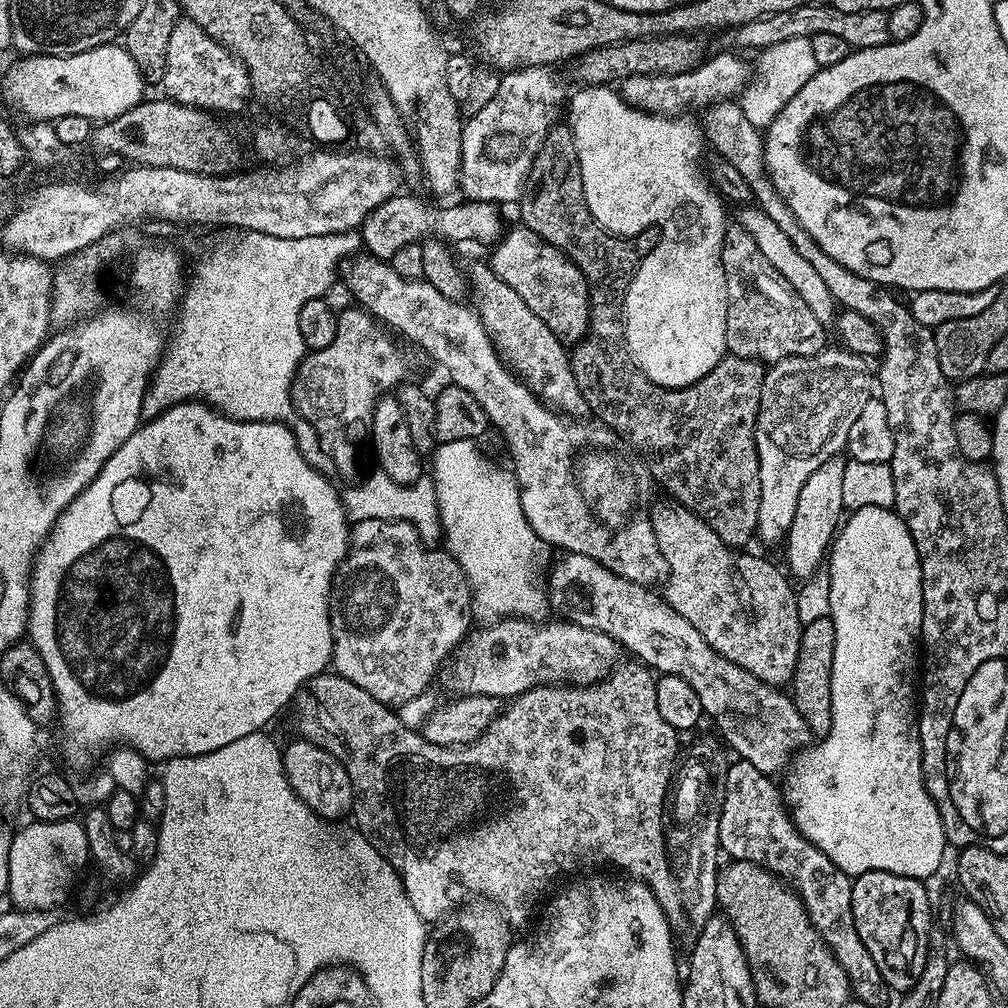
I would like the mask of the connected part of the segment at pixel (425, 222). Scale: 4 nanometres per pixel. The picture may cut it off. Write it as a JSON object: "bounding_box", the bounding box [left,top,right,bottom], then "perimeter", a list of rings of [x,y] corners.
{"bounding_box":[358,194,506,261],"perimeter":[[[397,194],[382,202],[382,206],[372,211],[360,225],[358,231],[367,255],[391,261],[392,256],[398,254],[398,250],[411,244],[420,244],[425,238],[445,242],[477,240],[480,244],[492,246],[505,231],[506,223],[504,224],[503,218],[500,217],[501,209],[490,202],[465,199],[464,204],[456,202],[451,206],[434,208],[416,196],[404,195]]]}

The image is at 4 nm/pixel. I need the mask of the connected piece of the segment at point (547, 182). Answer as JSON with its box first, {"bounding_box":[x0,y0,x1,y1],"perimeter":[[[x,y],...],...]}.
{"bounding_box":[518,123,765,550],"perimeter":[[[557,123],[550,134],[546,134],[546,142],[542,142],[542,150],[538,150],[534,158],[518,207],[519,223],[559,252],[565,252],[588,283],[588,333],[571,349],[570,359],[574,382],[578,382],[578,390],[582,392],[589,413],[605,428],[613,428],[639,452],[653,481],[659,487],[661,484],[675,503],[706,522],[722,542],[737,550],[743,549],[747,545],[744,543],[756,536],[758,522],[760,463],[756,460],[756,415],[762,398],[765,365],[745,356],[725,354],[706,378],[685,388],[663,388],[640,372],[624,340],[624,293],[628,291],[632,275],[642,258],[662,243],[662,232],[655,227],[627,238],[614,236],[592,217],[582,190],[582,170],[574,146],[574,134],[567,123]]]}

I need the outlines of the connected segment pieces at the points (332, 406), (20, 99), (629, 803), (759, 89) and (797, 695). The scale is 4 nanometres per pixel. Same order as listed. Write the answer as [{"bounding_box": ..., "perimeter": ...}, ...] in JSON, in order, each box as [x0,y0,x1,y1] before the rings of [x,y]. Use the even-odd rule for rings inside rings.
[{"bounding_box":[292,306,405,476],"perimeter":[[[359,306],[351,307],[337,315],[334,342],[317,352],[308,352],[298,366],[292,383],[292,401],[298,414],[306,418],[314,430],[318,430],[318,438],[323,440],[324,449],[330,454],[333,469],[344,476],[352,476],[356,472],[356,447],[369,439],[376,401],[405,379],[404,356],[399,346],[387,336],[389,333],[381,327],[375,316]]]},{"bounding_box":[4,43,146,122],"perimeter":[[[119,43],[94,46],[69,56],[26,56],[17,59],[17,64],[4,76],[4,96],[29,121],[46,120],[55,122],[70,114],[78,114],[93,122],[113,120],[126,114],[135,104],[145,99],[146,81],[138,70],[134,58]]]},{"bounding_box":[290,662,686,925],"perimeter":[[[631,662],[632,664],[617,663],[607,677],[594,684],[573,686],[571,684],[543,684],[511,697],[512,704],[503,709],[485,732],[473,744],[461,744],[447,748],[432,744],[424,739],[415,728],[409,728],[399,715],[389,705],[378,702],[362,686],[354,686],[346,678],[337,676],[335,671],[325,670],[319,676],[310,678],[296,691],[290,705],[290,713],[296,719],[296,728],[301,737],[317,744],[326,750],[346,770],[352,783],[352,811],[356,816],[355,827],[366,837],[380,853],[390,862],[390,866],[404,881],[404,889],[410,898],[414,910],[426,922],[443,921],[445,917],[456,911],[465,903],[468,895],[485,896],[485,901],[499,906],[509,925],[524,924],[536,899],[551,886],[552,880],[564,876],[567,872],[576,872],[579,868],[592,870],[595,864],[609,864],[612,868],[621,868],[621,873],[627,874],[633,880],[641,880],[654,894],[654,898],[662,906],[669,924],[683,925],[686,917],[684,903],[680,893],[680,881],[672,873],[668,861],[668,848],[664,845],[664,799],[668,786],[674,775],[674,765],[678,759],[678,733],[672,729],[670,722],[658,714],[658,694],[656,693],[657,677],[647,664]]]},{"bounding_box":[738,36,818,130],"perimeter":[[[806,36],[786,38],[786,42],[778,42],[765,48],[757,56],[760,57],[756,64],[754,60],[754,75],[748,81],[747,88],[740,93],[738,103],[742,114],[746,114],[746,119],[755,128],[766,130],[772,125],[774,118],[778,118],[786,102],[790,102],[790,98],[794,98],[794,94],[798,94],[798,90],[802,90],[802,86],[810,82],[810,78],[814,78],[818,67],[814,60],[813,47]]]},{"bounding_box":[790,615,834,738],"perimeter":[[[831,615],[816,616],[800,630],[798,662],[794,666],[790,695],[798,714],[806,722],[813,737],[822,738],[830,730],[832,721],[832,667],[834,666],[834,622]]]}]

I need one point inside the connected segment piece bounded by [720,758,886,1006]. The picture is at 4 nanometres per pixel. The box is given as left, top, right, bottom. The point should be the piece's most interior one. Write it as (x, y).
(755, 826)

